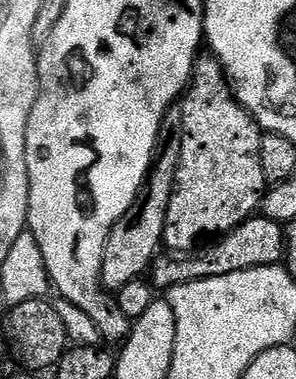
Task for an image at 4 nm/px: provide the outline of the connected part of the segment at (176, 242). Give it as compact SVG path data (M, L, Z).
M197 55L196 65L192 68L192 79L189 80L187 89L183 93L179 109L184 137L174 190L166 214L162 244L169 253L188 254L197 247L196 240L202 239L203 236L219 238L225 232L234 230L242 222L251 220L257 215L264 199L266 181L262 174L260 153L262 129L253 116L236 100L236 96L232 93L232 85L224 75L224 67L215 56Z

